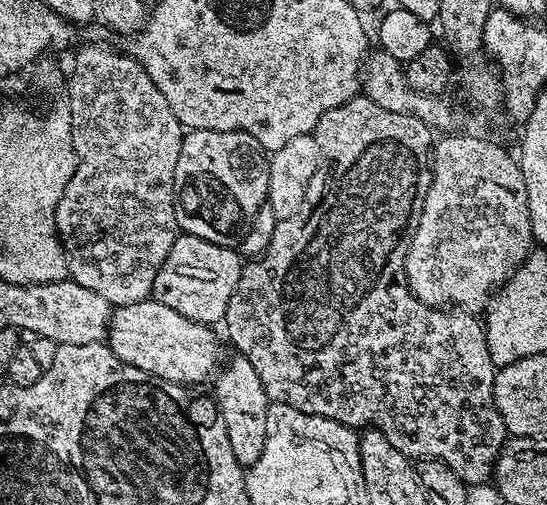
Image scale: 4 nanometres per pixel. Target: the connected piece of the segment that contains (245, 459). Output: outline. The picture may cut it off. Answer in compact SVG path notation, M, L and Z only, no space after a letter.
M235 354L232 357L228 364L226 361L222 365L221 371L214 377L213 399L219 405L219 413L225 418L229 442L233 446L237 462L250 466L257 462L257 458L261 458L261 450L265 450L265 422L269 401L261 386L261 378L257 378L257 370L249 366L244 356Z

